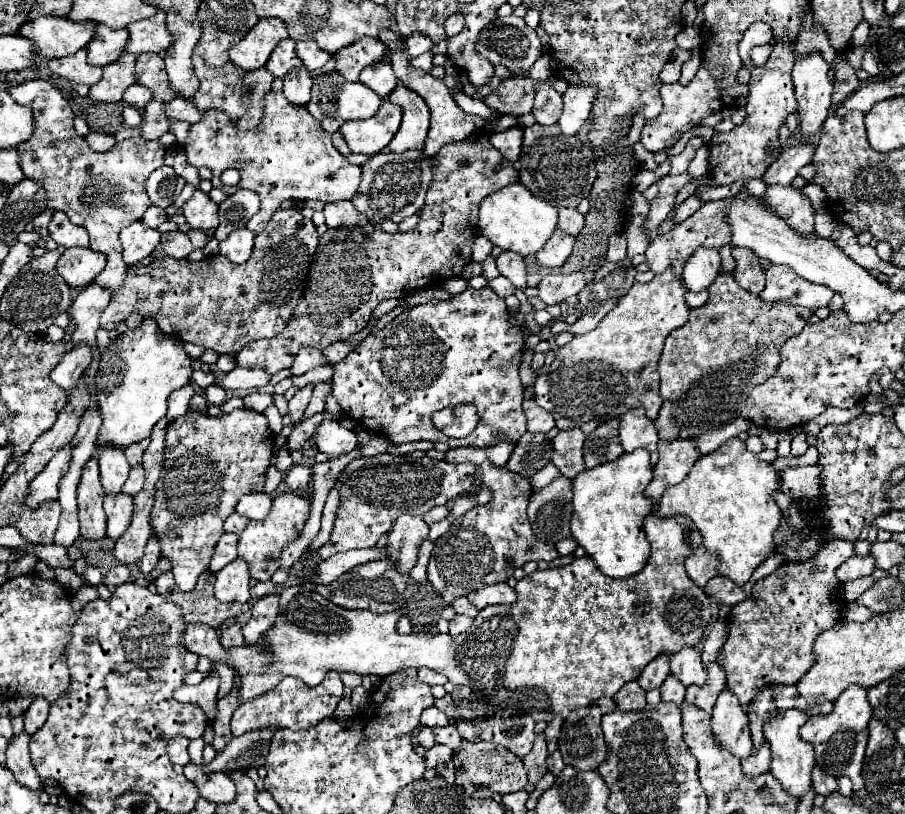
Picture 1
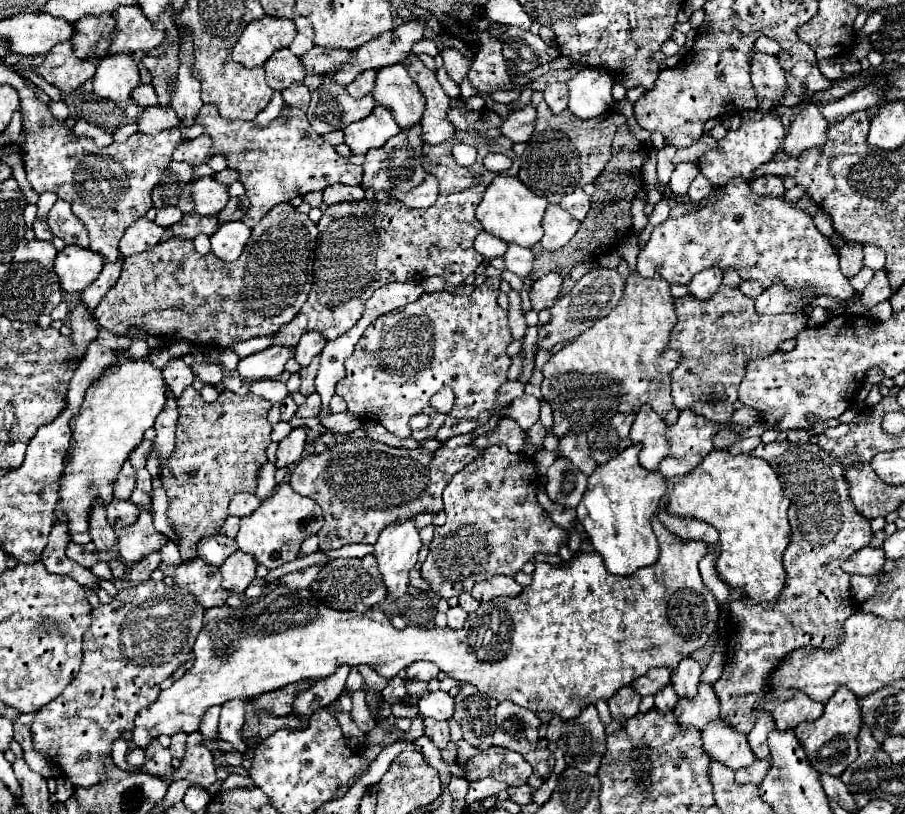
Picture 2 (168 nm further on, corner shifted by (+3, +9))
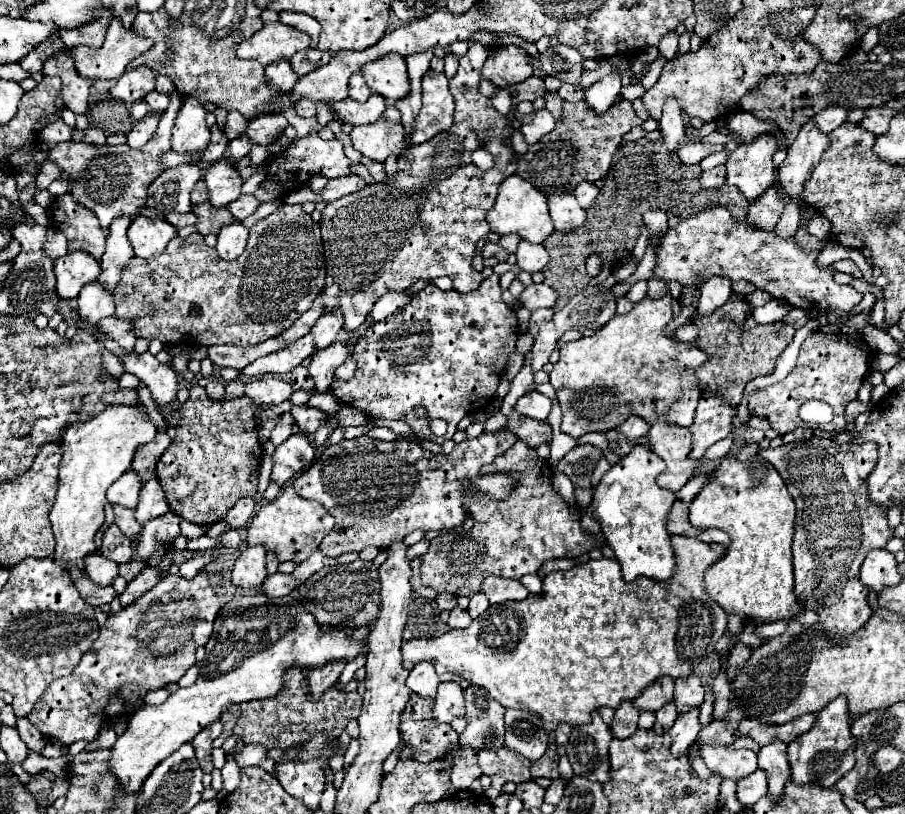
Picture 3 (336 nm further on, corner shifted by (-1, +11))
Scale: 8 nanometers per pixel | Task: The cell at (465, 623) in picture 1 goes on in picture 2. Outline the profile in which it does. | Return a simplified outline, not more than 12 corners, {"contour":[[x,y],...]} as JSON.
{"contour":[[461,606],[447,610],[447,626],[463,628],[467,612]]}

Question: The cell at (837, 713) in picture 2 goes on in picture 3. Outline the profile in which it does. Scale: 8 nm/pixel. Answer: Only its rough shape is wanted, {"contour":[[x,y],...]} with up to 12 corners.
{"contour":[[847,698],[789,744],[797,784],[833,786],[855,764]]}

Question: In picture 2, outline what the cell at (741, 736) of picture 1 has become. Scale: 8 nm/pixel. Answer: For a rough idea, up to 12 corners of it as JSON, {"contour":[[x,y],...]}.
{"contour":[[707,724],[703,752],[727,768],[755,762],[747,738],[727,724]]}

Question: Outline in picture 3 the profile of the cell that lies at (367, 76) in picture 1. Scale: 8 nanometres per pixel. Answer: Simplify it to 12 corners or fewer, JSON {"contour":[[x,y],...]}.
{"contour":[[361,72],[349,80],[349,96],[365,102],[371,96]]}

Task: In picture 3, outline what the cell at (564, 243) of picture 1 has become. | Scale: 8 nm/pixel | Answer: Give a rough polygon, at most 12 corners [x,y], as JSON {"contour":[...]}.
{"contour":[[573,194],[549,196],[555,230],[567,234],[585,222]]}

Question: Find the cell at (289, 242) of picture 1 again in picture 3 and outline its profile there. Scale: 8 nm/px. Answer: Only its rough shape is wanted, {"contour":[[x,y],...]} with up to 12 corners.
{"contour":[[281,204],[223,262],[199,232],[131,258],[115,316],[249,346],[321,294],[319,224]]}

